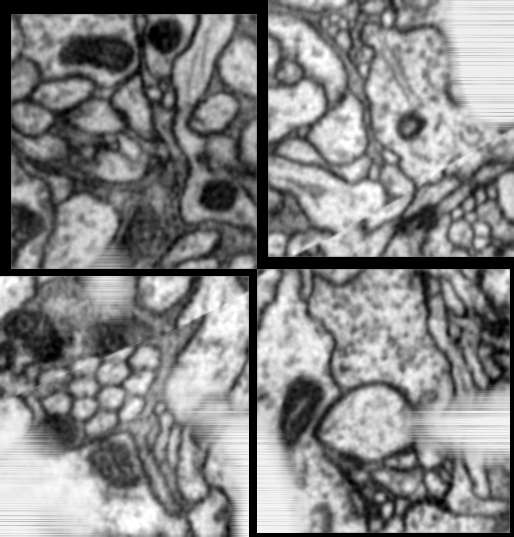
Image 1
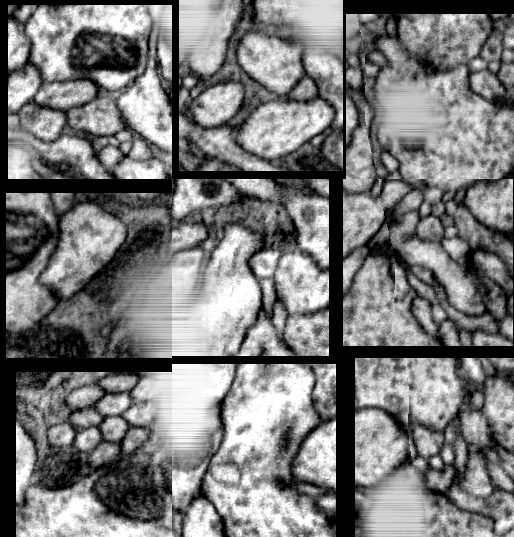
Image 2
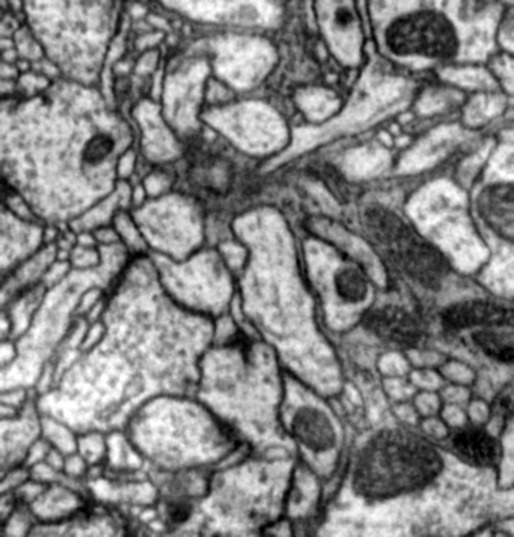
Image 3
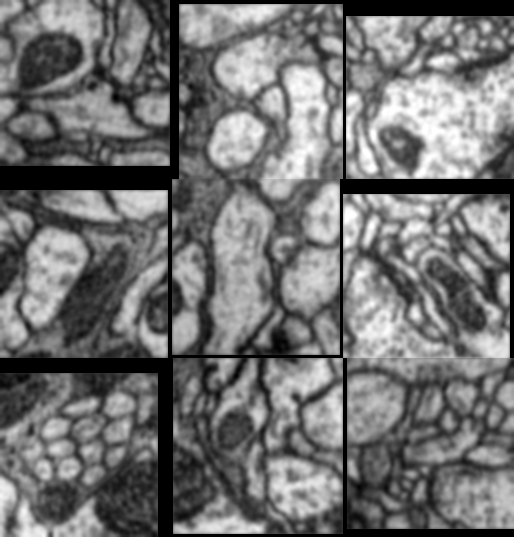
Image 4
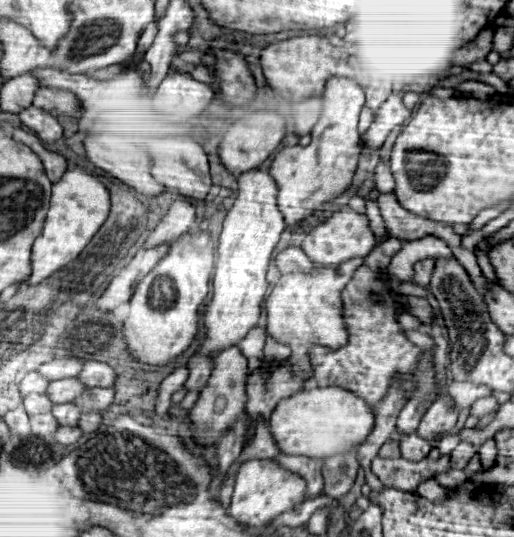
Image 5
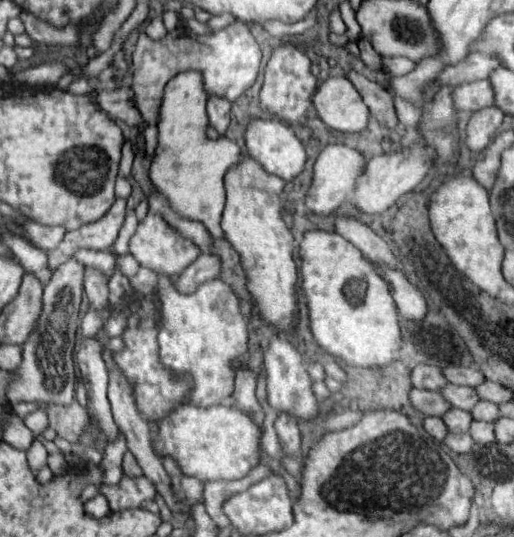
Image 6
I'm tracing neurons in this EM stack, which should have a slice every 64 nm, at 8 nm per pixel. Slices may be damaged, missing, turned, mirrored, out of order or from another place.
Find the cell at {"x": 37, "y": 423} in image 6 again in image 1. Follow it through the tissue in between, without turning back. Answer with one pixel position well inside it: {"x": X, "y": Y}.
{"x": 379, "y": 319}

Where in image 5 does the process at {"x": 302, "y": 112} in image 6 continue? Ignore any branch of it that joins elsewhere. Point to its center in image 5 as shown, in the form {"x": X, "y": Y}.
{"x": 234, "y": 76}

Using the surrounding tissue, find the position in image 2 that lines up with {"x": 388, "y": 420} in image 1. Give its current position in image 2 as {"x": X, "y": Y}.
{"x": 392, "y": 444}

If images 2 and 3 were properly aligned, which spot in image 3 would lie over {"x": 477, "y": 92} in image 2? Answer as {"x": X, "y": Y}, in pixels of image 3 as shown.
{"x": 37, "y": 93}

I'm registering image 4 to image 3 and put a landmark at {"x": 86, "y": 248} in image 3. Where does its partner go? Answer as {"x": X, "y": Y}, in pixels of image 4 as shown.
{"x": 416, "y": 232}

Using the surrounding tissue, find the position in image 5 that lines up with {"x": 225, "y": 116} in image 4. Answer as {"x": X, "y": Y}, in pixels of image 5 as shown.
{"x": 255, "y": 104}

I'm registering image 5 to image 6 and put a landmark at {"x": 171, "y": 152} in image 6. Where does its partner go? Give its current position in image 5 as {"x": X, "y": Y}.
{"x": 340, "y": 163}

